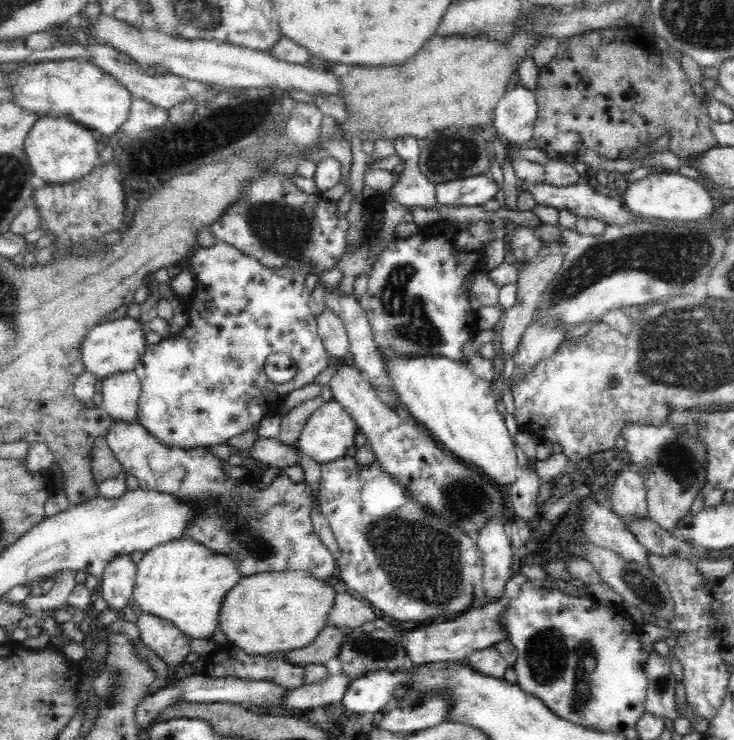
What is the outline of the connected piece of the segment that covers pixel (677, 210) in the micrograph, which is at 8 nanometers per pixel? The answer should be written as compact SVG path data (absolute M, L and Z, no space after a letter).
M678 172L642 175L640 180L629 182L621 196L624 207L636 216L657 222L703 219L716 210L714 200L715 196L706 191L702 184Z

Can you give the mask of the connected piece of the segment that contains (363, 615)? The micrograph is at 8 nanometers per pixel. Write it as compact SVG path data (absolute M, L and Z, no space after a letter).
M340 589L327 615L327 625L343 630L361 628L367 622L374 621L379 613L351 592Z

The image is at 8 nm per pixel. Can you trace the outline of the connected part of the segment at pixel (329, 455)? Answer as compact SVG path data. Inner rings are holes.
M331 400L310 414L294 448L321 465L346 456L346 450L353 446L356 433L358 433L357 423L350 417L349 411L341 403Z

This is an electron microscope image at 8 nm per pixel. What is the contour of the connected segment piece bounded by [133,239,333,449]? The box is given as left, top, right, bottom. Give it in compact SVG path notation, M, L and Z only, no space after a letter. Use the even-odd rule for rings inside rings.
M214 240L210 247L200 246L198 250L193 250L192 256L187 263L187 269L192 273L194 281L192 295L185 301L188 314L188 322L184 329L177 334L176 342L189 344L189 346L150 346L145 348L141 361L133 368L141 384L141 395L138 401L138 420L139 423L148 430L148 432L166 446L181 446L183 449L193 449L198 447L213 447L217 444L226 444L230 438L238 436L242 432L251 430L257 432L262 418L278 414L279 406L293 390L298 390L304 386L314 383L315 378L328 366L332 364L332 358L326 353L322 344L319 332L317 331L317 320L314 319L313 311L309 305L310 294L304 285L306 276L312 272L312 263L300 263L292 267L269 268L262 266L258 259L251 255L242 253L234 246L221 241ZM287 353L294 364L297 365L298 372L296 376L284 384L274 384L268 380L264 366L266 358L270 354Z

